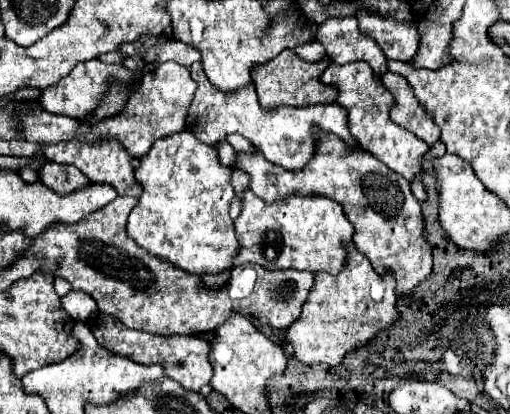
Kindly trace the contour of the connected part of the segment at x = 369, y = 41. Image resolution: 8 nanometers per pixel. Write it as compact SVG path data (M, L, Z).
M330 17L318 25L316 41L324 45L326 55L334 63L366 61L376 77L382 77L388 71L382 49L372 37L360 33L356 17Z

